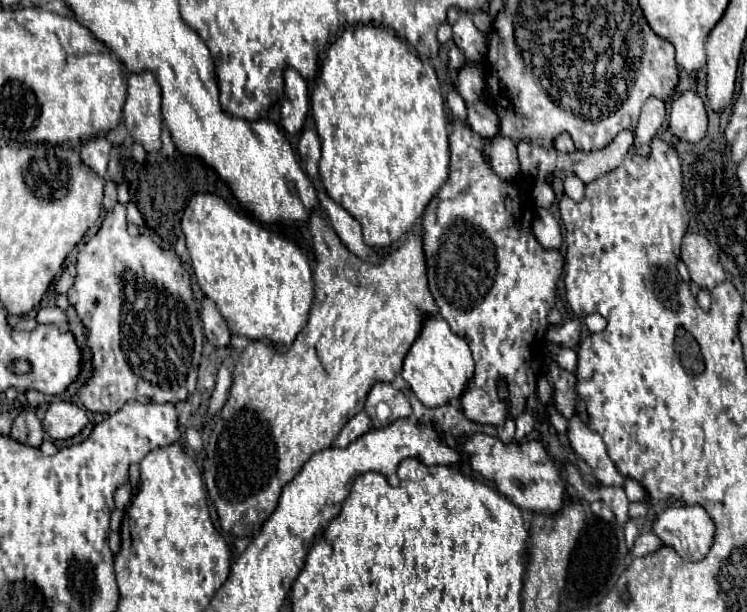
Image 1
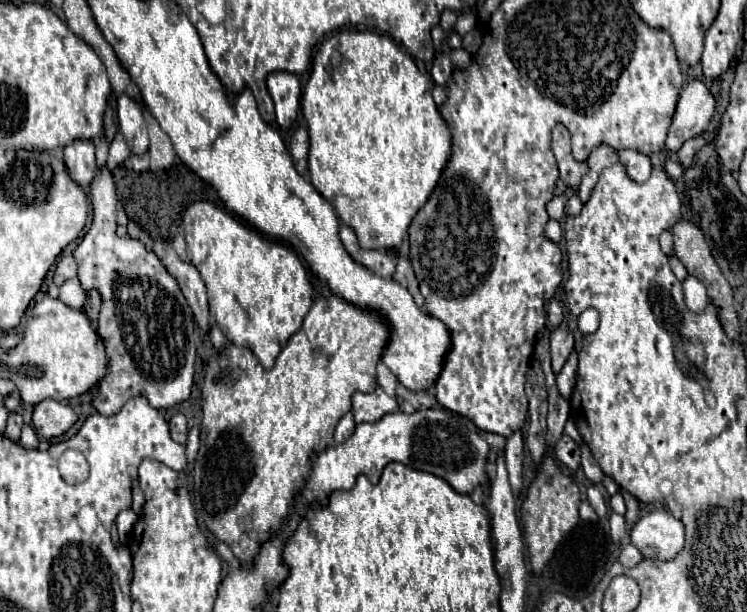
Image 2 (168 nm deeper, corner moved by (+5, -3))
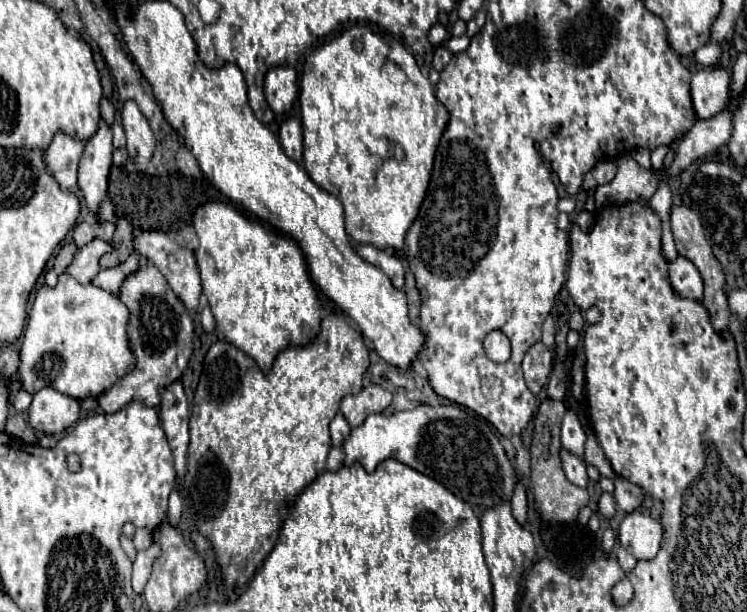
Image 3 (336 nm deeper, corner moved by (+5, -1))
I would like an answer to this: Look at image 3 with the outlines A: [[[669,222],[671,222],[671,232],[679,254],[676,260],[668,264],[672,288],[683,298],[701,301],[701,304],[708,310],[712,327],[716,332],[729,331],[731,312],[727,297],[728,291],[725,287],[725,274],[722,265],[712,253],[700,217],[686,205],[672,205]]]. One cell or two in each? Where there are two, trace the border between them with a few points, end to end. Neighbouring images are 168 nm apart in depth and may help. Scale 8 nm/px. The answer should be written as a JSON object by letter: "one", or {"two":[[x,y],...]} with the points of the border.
{"A":{"two":[[679,255],[685,257],[697,269],[702,279],[703,292],[701,300]]}}

